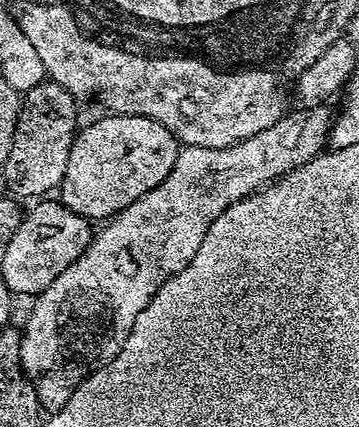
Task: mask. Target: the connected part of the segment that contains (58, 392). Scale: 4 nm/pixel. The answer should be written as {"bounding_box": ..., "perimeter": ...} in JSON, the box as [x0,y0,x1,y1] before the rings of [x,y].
{"bounding_box":[21,104,332,411],"perimeter":[[[329,104],[311,109],[299,108],[298,113],[287,112],[268,131],[260,131],[252,139],[246,139],[232,147],[196,147],[188,145],[178,150],[178,158],[164,183],[148,195],[136,199],[124,211],[109,218],[102,229],[93,234],[89,248],[78,261],[68,267],[43,293],[37,294],[34,310],[21,330],[22,366],[26,378],[34,384],[34,390],[43,410],[58,411],[65,406],[74,392],[85,381],[110,365],[122,353],[124,343],[136,323],[136,319],[155,295],[173,277],[180,276],[196,259],[204,235],[212,223],[232,203],[250,197],[285,177],[293,169],[304,167],[313,157],[327,148],[332,128],[332,109]]]}

